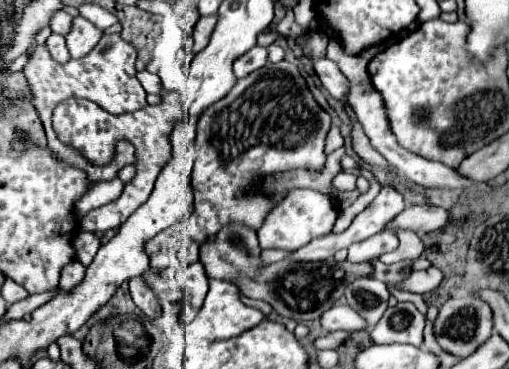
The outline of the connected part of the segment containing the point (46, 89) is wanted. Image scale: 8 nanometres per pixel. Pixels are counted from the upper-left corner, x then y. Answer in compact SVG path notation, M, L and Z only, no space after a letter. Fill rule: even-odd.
M106 34L100 38L100 42L96 44L94 50L90 50L86 56L78 58L78 60L68 60L64 64L58 64L56 60L52 60L48 48L44 44L34 44L28 50L28 62L22 68L28 88L30 88L30 102L34 104L46 136L48 136L48 148L50 152L54 152L54 156L62 162L62 164L70 164L78 170L84 170L88 176L88 188L92 188L94 184L98 184L100 180L114 180L118 176L118 172L124 166L136 164L136 150L128 141L120 141L116 144L116 152L114 156L114 164L106 166L106 168L94 168L92 164L86 164L86 160L82 160L82 154L69 146L66 146L58 140L58 137L52 126L50 126L50 114L54 110L56 104L60 104L62 100L76 96L76 98L86 98L96 102L100 108L104 108L110 114L124 114L124 112L134 112L142 106L148 106L146 102L146 92L142 88L142 84L136 78L136 70L134 70L134 62L136 62L136 50L134 46L120 46L122 40L118 34ZM112 44L106 52L102 52L102 46Z

